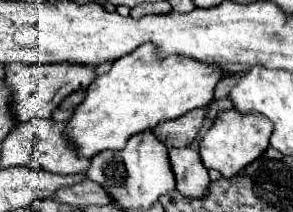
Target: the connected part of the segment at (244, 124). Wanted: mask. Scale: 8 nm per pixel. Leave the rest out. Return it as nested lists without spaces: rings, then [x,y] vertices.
[[[237,110],[219,112],[217,118],[213,120],[213,126],[207,130],[207,134],[199,144],[201,160],[205,168],[215,168],[225,178],[231,178],[233,174],[237,174],[241,168],[245,168],[249,162],[253,162],[267,150],[271,130],[273,124],[261,114],[241,114]]]

